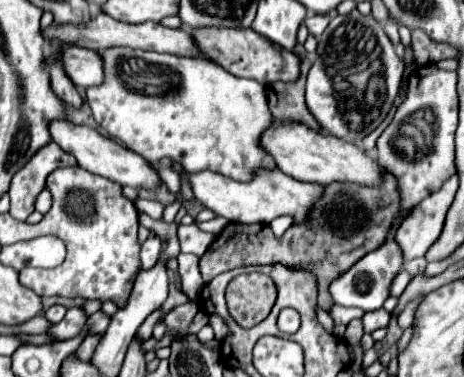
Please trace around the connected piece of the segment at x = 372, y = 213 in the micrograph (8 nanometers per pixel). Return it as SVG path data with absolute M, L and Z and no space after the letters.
M386 171L386 181L382 187L362 187L358 183L330 183L324 185L326 195L318 199L314 215L306 227L292 225L282 237L276 237L268 225L250 225L228 223L224 231L214 239L206 255L200 257L200 273L204 281L212 281L218 273L230 271L240 265L238 253L250 253L250 265L272 265L284 263L292 269L308 269L318 277L318 307L330 311L334 301L330 299L328 287L338 275L344 275L358 259L366 253L378 249L392 227L392 221L398 215L400 195L394 175Z

